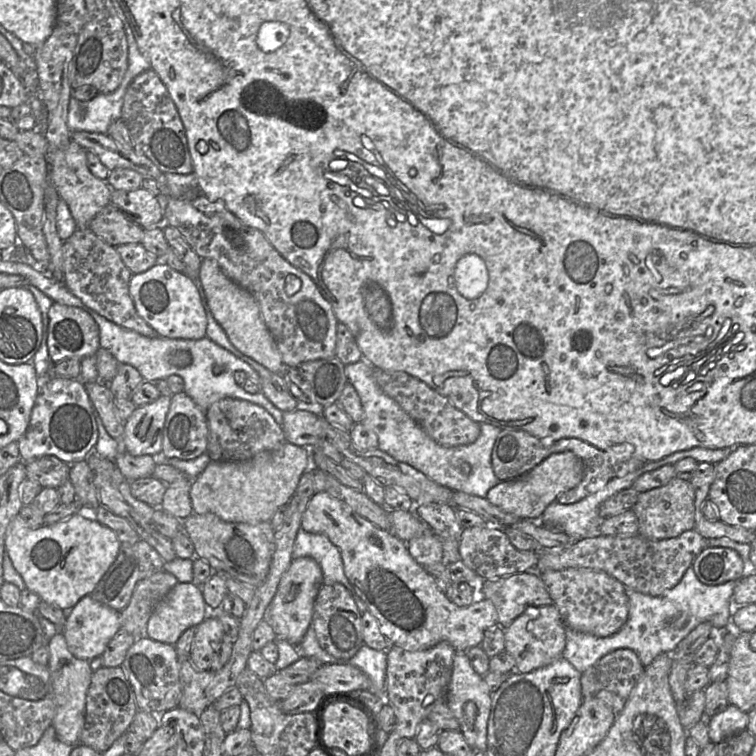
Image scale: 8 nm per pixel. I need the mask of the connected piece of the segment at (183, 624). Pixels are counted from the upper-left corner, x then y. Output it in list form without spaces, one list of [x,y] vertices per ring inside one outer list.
[[[178,582],[153,610],[147,623],[147,637],[175,645],[184,631],[205,619],[204,609],[201,587]]]

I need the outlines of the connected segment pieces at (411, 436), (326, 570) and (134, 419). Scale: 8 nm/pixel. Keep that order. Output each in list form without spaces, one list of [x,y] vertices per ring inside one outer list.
[[[361,359],[345,365],[345,374],[362,403],[364,417],[361,424],[378,436],[378,449],[422,472],[441,486],[485,498],[488,491],[500,482],[493,471],[492,450],[502,429],[489,423],[479,423],[480,435],[474,443],[455,447],[441,446],[395,400],[380,389],[373,378],[373,368],[370,363]]]
[[[300,527],[294,542],[292,558],[301,557],[313,558],[320,565],[323,573],[323,584],[340,583],[344,585],[350,592],[359,611],[362,614],[368,611],[367,606],[356,594],[352,584],[345,575],[340,550],[327,536],[308,533]]]
[[[160,395],[150,404],[137,407],[124,423],[122,450],[132,456],[154,456],[162,451],[163,429],[171,396]]]

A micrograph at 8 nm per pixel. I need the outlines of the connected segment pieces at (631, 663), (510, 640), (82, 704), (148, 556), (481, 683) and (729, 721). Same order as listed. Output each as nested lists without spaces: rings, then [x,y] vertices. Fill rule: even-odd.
[[[614,650],[603,656],[595,665],[598,689],[606,689],[626,701],[644,669],[633,650]]]
[[[553,603],[528,607],[523,614],[504,628],[504,639],[504,650],[515,659],[515,671],[528,673],[562,657],[566,645],[566,626],[558,608]]]
[[[57,633],[45,644],[49,647],[48,669],[55,697],[55,716],[52,726],[61,742],[70,745],[82,744],[79,738],[85,721],[86,696],[93,673],[90,661],[73,656],[62,633]]]
[[[142,539],[135,543],[122,543],[116,560],[90,595],[99,603],[121,612],[129,604],[137,583],[156,572],[162,571],[164,563],[165,561],[158,552]]]
[[[456,652],[446,704],[460,724],[460,731],[472,750],[487,751],[487,731],[492,693],[483,677],[477,674],[465,652]]]
[[[734,705],[710,718],[708,726],[710,741],[718,744],[733,734],[747,728],[748,713]]]

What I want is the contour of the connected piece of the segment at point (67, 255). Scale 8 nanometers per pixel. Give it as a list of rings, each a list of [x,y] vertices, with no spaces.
[[[89,228],[76,231],[63,242],[64,285],[87,307],[107,320],[133,330],[146,337],[159,336],[137,313],[130,295],[129,285],[132,272],[122,261],[116,248]]]

